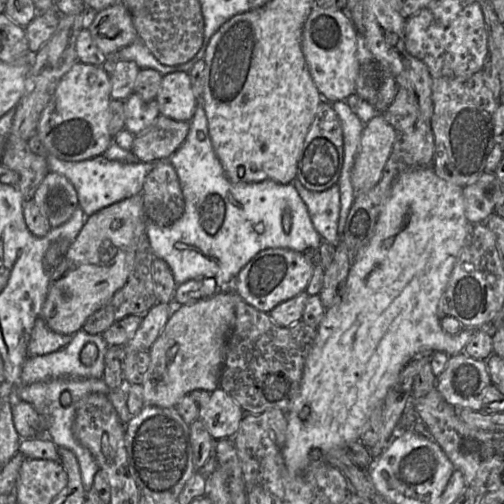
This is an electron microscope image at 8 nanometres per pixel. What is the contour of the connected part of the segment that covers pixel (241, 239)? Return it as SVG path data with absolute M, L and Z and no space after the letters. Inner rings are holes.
M200 102L190 121L185 141L169 161L179 178L185 210L169 227L147 221L146 235L155 258L169 265L177 285L191 279L214 279L219 291L234 292L234 280L240 270L255 255L269 248L286 248L300 253L312 248L313 266L321 265L319 247L323 239L314 228L308 208L294 185L273 180L238 184L230 182L213 149L206 113ZM286 207L291 210L289 231L282 226Z

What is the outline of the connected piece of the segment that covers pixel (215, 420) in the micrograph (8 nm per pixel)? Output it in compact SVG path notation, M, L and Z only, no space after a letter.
M221 388L211 392L208 402L199 406L200 419L214 440L231 439L244 416L241 407Z

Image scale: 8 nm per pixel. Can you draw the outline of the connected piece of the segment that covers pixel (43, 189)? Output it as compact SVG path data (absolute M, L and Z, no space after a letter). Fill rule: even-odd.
M50 172L39 184L33 197L51 228L68 221L79 206L73 184L64 176Z

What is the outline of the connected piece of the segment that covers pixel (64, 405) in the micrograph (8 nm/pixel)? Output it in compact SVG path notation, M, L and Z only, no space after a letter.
M61 377L28 385L19 385L14 389L15 400L25 401L33 406L45 420L45 428L41 435L46 435L57 447L64 447L74 453L77 458L82 484L85 492L92 489L93 479L99 470L92 454L74 437L73 423L79 401L88 394L111 392L102 378Z

